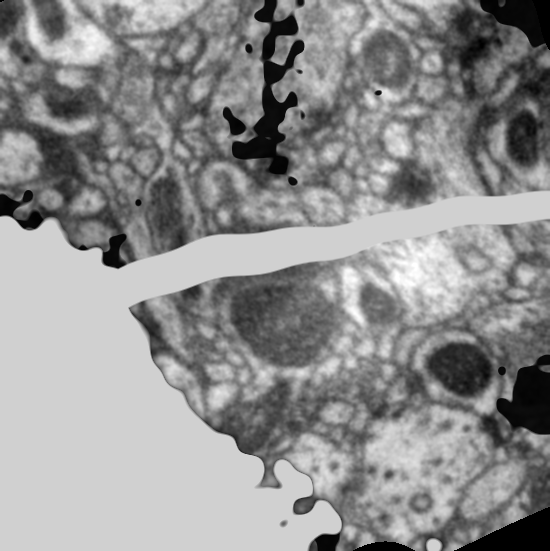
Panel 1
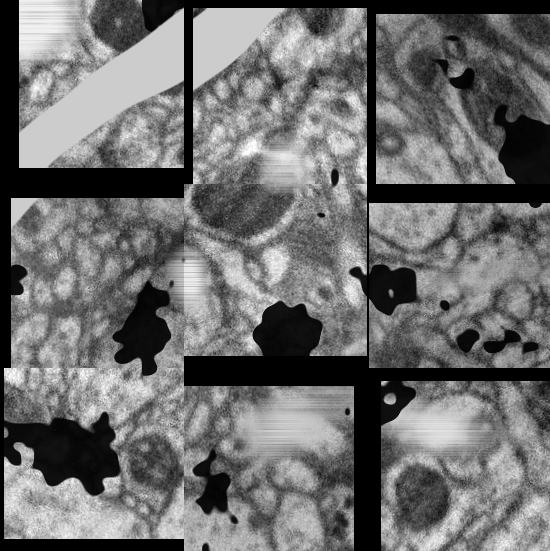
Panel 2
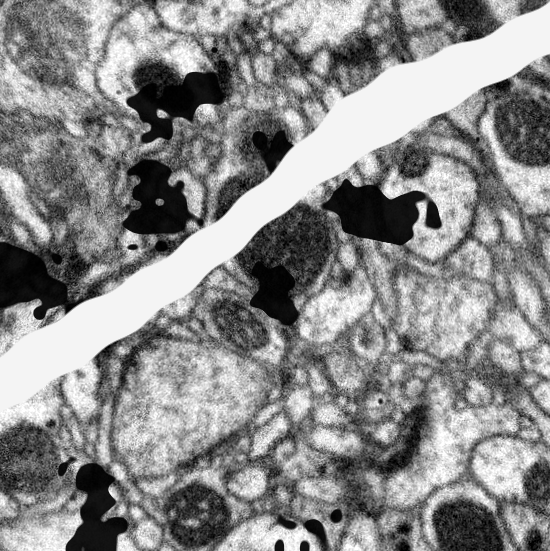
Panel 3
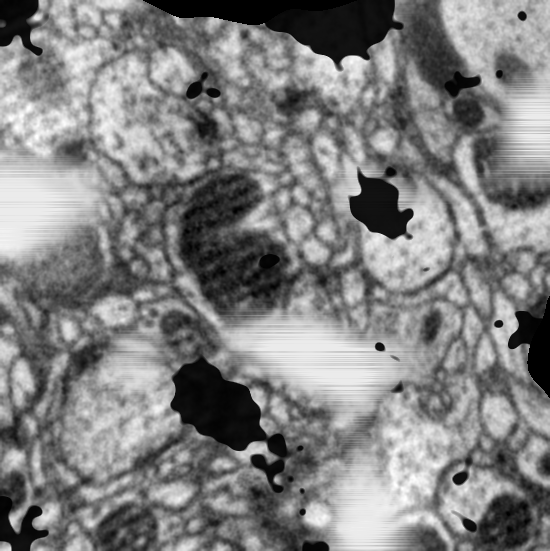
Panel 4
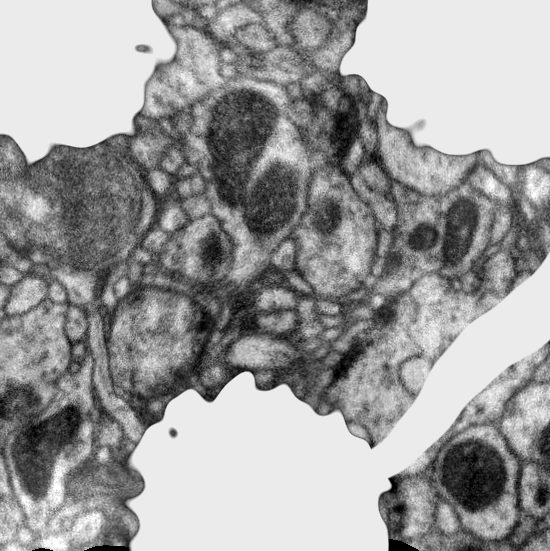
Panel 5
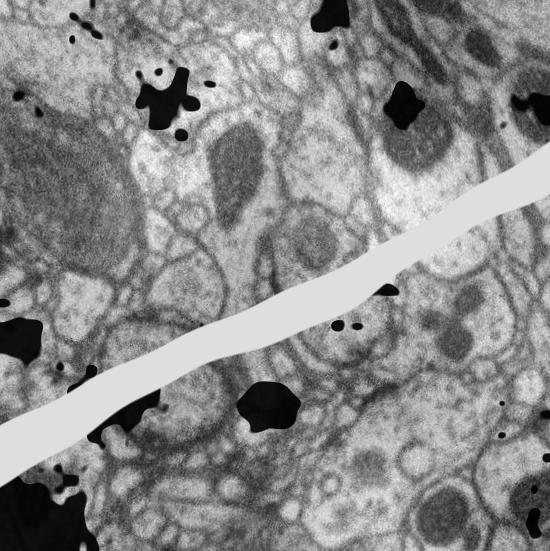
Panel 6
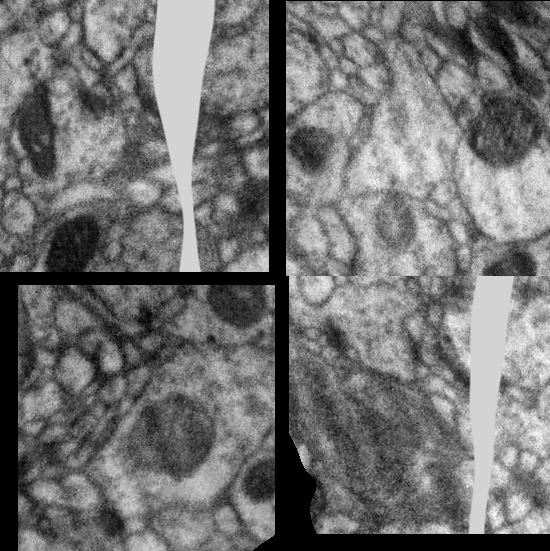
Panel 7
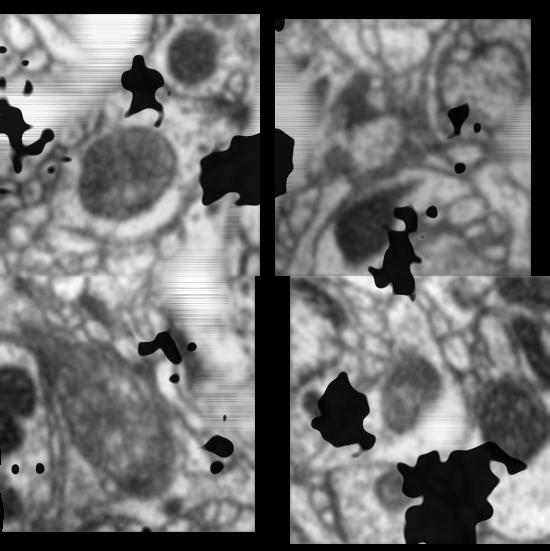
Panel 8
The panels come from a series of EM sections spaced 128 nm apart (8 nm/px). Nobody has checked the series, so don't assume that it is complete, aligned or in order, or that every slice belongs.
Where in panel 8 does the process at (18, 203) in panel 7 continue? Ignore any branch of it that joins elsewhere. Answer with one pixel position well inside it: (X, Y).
(304, 204)

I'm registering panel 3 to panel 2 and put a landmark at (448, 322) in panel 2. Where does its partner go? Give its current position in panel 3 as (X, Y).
(485, 350)

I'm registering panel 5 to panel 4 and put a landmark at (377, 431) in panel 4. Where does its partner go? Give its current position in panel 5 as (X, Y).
(410, 314)

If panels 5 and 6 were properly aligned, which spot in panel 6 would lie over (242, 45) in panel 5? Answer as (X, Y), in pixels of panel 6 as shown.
(257, 70)

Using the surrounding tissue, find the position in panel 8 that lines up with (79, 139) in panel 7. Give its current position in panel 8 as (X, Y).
(356, 138)

